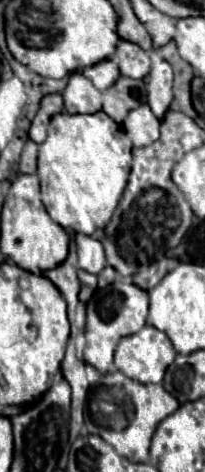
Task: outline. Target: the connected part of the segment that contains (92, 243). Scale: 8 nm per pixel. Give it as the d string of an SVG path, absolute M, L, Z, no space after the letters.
M79 233L75 237L75 241L77 241L77 253L79 253L79 267L83 271L87 271L91 275L97 275L101 269L107 267L103 245L97 239Z

